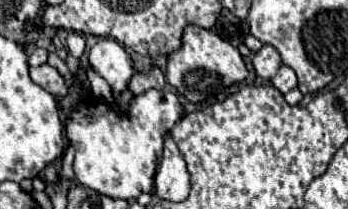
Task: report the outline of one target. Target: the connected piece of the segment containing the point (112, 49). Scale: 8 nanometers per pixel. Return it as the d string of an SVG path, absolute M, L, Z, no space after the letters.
M102 38L90 48L90 66L110 84L112 92L124 92L128 88L134 66L126 50L114 38Z

